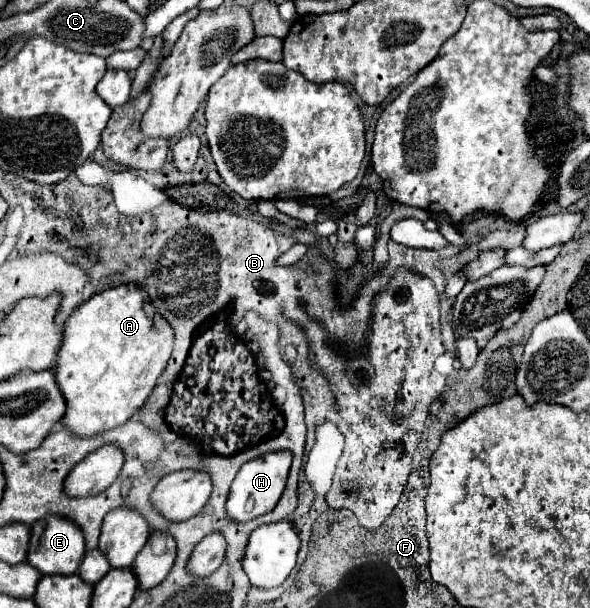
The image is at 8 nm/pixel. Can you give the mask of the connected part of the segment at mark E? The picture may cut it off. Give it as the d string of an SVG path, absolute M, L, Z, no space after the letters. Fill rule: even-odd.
M47 517L31 527L31 541L25 563L35 567L41 575L73 575L85 555L85 539L79 527L61 517Z

